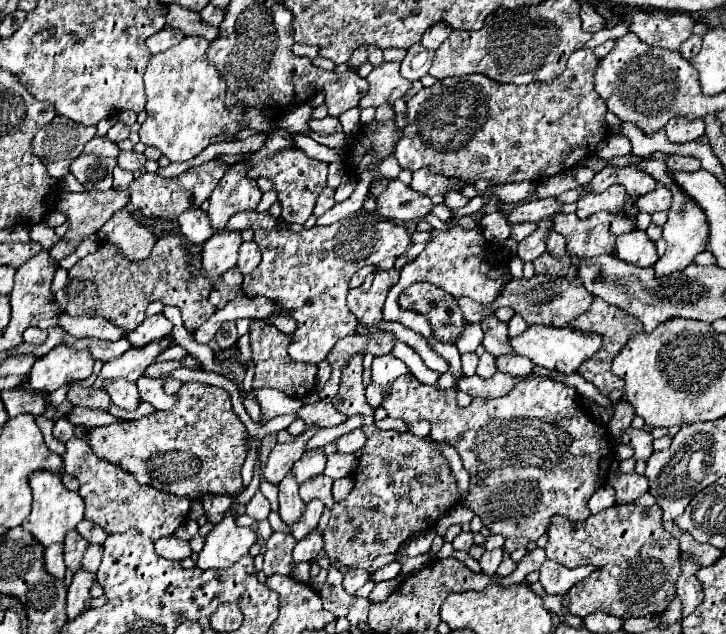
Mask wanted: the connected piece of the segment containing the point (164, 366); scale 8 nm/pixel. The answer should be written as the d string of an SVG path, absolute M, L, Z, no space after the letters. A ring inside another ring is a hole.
M162 361L162 363L152 365L152 367L148 369L148 373L144 373L144 375L148 375L148 377L166 377L166 375L170 375L174 369L180 369L180 367L184 367L184 365L180 365L180 361Z

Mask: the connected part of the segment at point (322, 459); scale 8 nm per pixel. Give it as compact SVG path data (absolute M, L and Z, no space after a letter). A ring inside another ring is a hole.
M318 447L314 451L306 451L300 457L300 461L296 461L296 465L292 467L292 473L296 473L298 483L304 483L308 477L322 473L324 467L326 467L326 455L324 455L324 449Z

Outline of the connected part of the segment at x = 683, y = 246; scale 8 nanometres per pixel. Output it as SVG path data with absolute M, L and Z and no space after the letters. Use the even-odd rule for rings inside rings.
M644 161L642 167L656 181L668 185L668 189L672 189L672 195L674 195L674 203L670 207L670 215L668 215L668 221L664 225L664 239L666 239L668 247L666 247L666 253L660 257L660 261L654 265L656 277L662 279L662 277L672 275L674 271L686 269L694 261L694 257L706 249L706 241L708 241L708 221L704 217L704 211L692 199L688 199L686 193L680 193L680 189L676 189L676 185L672 185L672 179L668 177L668 169L666 169L666 165L662 161Z

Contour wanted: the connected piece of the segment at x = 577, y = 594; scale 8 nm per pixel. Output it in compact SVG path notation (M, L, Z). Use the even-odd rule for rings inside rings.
M634 503L614 505L596 515L590 515L586 521L570 521L568 517L554 515L548 525L548 545L546 557L566 565L570 569L592 565L594 571L570 587L566 593L570 605L570 613L578 617L586 617L592 611L604 611L614 617L646 617L664 613L670 601L676 597L676 581L680 575L680 543L662 527L662 509L658 505L638 507Z

